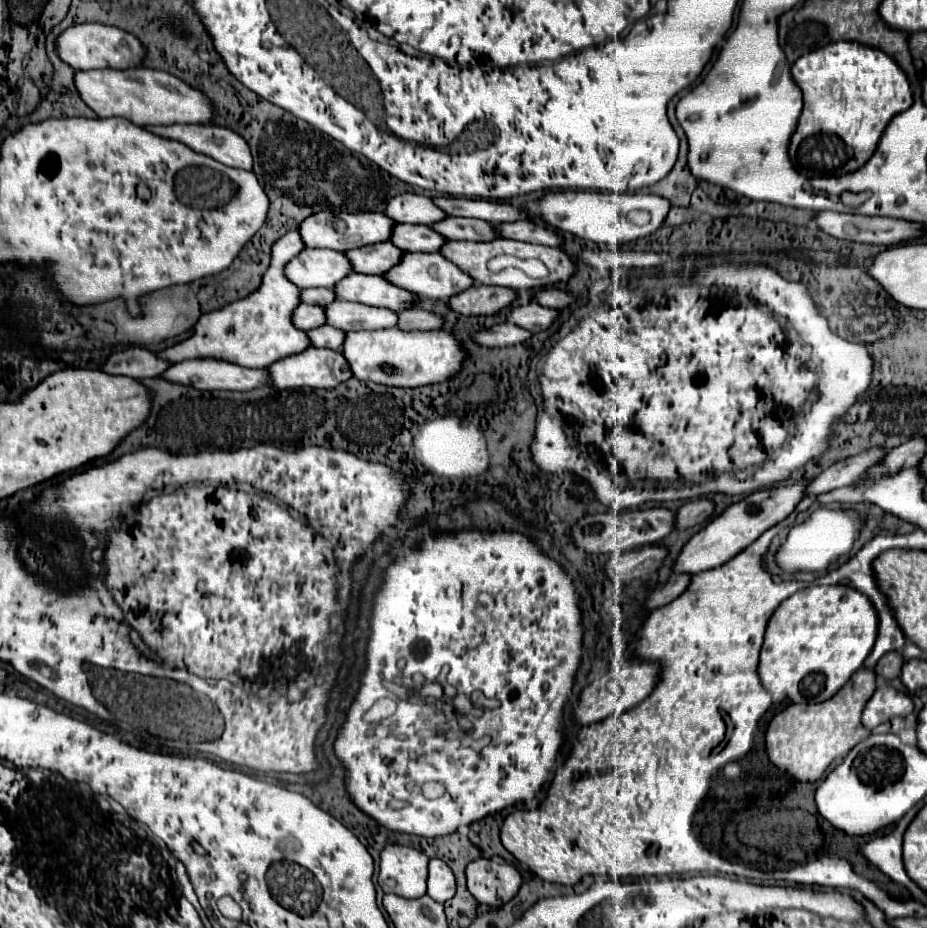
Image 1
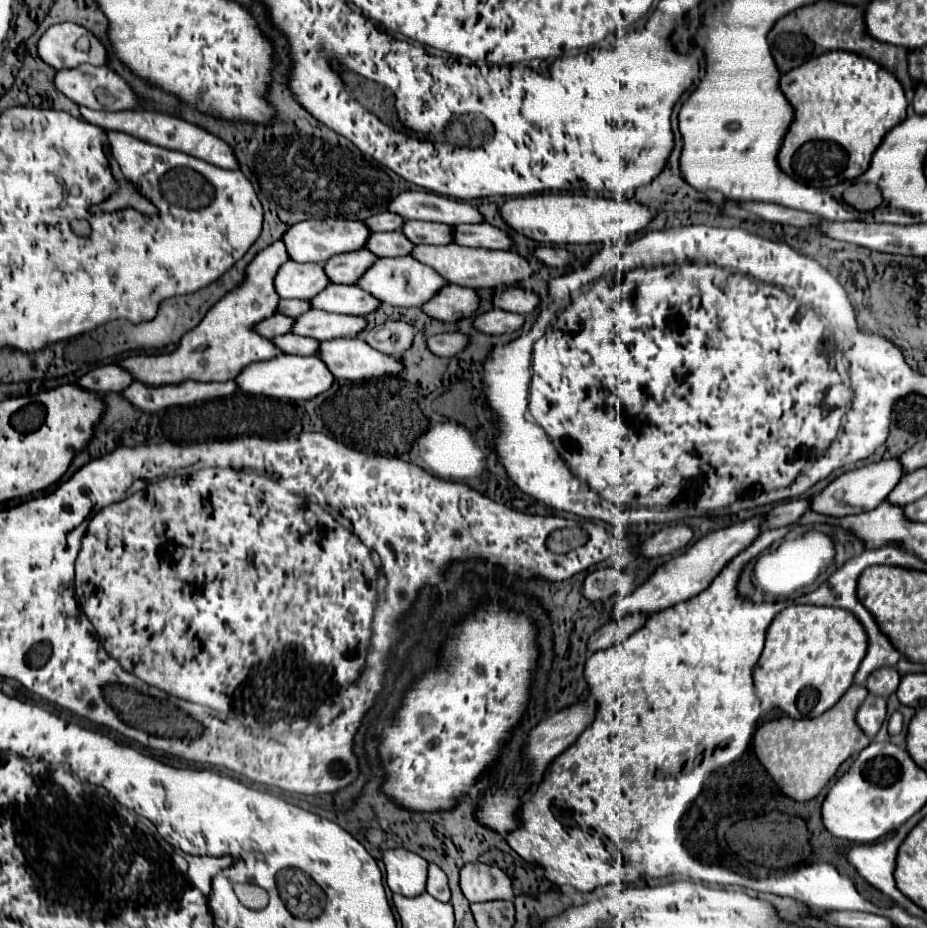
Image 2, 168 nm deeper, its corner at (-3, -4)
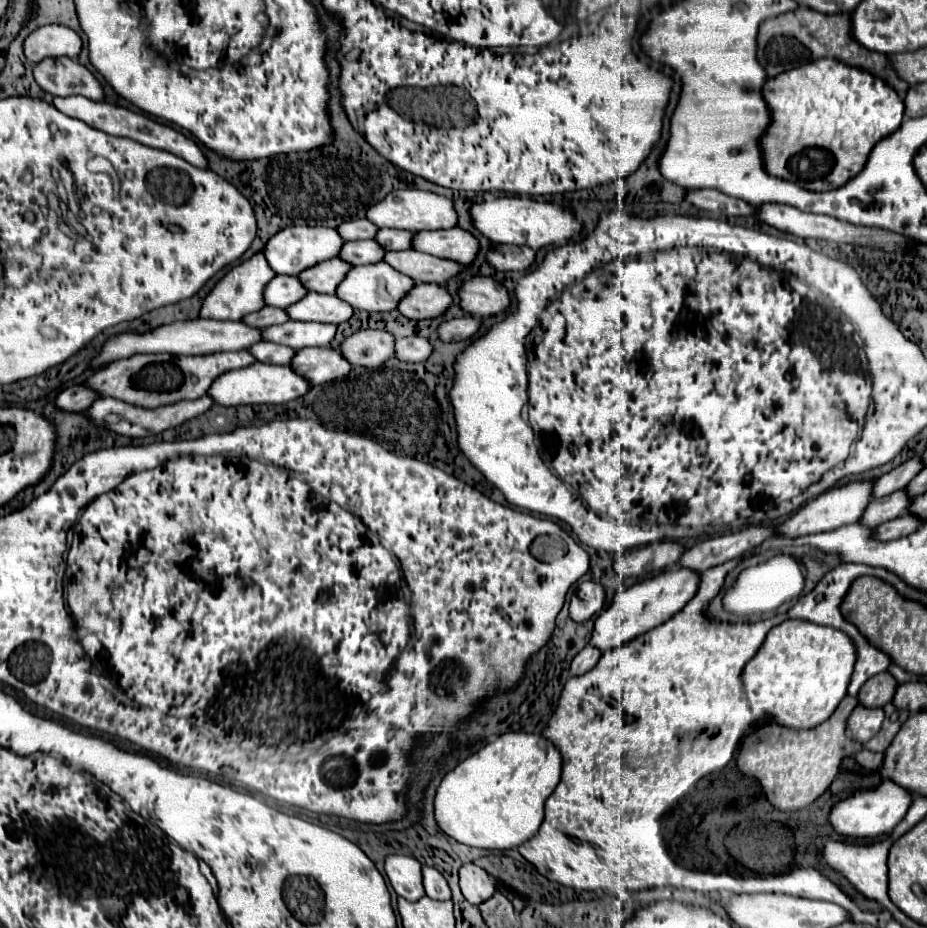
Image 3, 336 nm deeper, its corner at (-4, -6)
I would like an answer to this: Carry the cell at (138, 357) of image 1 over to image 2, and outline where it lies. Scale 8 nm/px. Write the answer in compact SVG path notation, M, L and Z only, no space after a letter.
M111 363L111 365L103 365L103 367L97 367L93 371L89 371L87 375L83 375L79 379L79 385L89 389L89 391L101 391L101 393L107 393L107 391L125 391L131 383L133 383L133 375L125 369L125 367L119 367L117 363Z

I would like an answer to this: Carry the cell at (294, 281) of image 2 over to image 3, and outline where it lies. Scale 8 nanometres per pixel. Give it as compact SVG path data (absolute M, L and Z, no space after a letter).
M276 275L264 289L264 303L278 307L278 309L286 309L292 303L300 301L308 291L300 285L298 277L284 277L284 275Z

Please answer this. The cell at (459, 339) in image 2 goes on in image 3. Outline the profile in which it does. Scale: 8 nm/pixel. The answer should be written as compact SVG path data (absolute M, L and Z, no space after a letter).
M400 337L394 341L394 355L398 361L418 363L418 361L426 361L430 353L432 353L432 345L428 343L428 339Z

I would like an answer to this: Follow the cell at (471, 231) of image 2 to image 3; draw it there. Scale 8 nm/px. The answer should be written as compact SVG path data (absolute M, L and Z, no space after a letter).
M454 227L432 233L414 233L412 249L440 259L450 259L460 265L468 265L478 253L478 241L468 231Z

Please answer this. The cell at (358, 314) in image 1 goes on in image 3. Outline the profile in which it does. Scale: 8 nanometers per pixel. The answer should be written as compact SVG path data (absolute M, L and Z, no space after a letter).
M286 321L276 327L268 327L262 331L262 341L286 345L292 349L302 347L328 347L334 339L336 327L322 325L322 323L300 323L300 321Z

